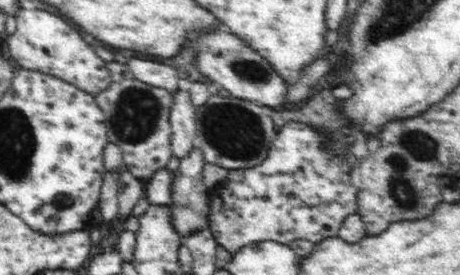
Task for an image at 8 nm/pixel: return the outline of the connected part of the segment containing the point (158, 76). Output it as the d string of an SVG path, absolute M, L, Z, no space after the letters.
M130 59L128 67L132 69L134 78L140 82L162 88L172 94L180 89L181 80L178 79L178 71L174 67L154 61L144 61L144 59Z

